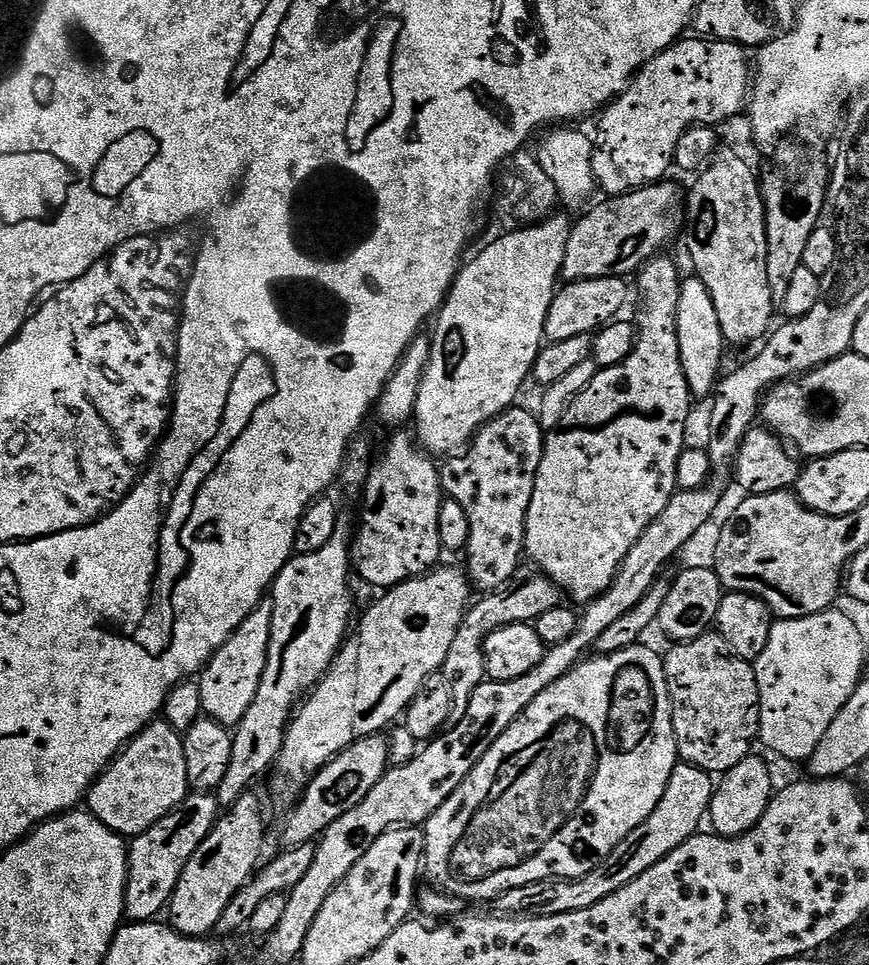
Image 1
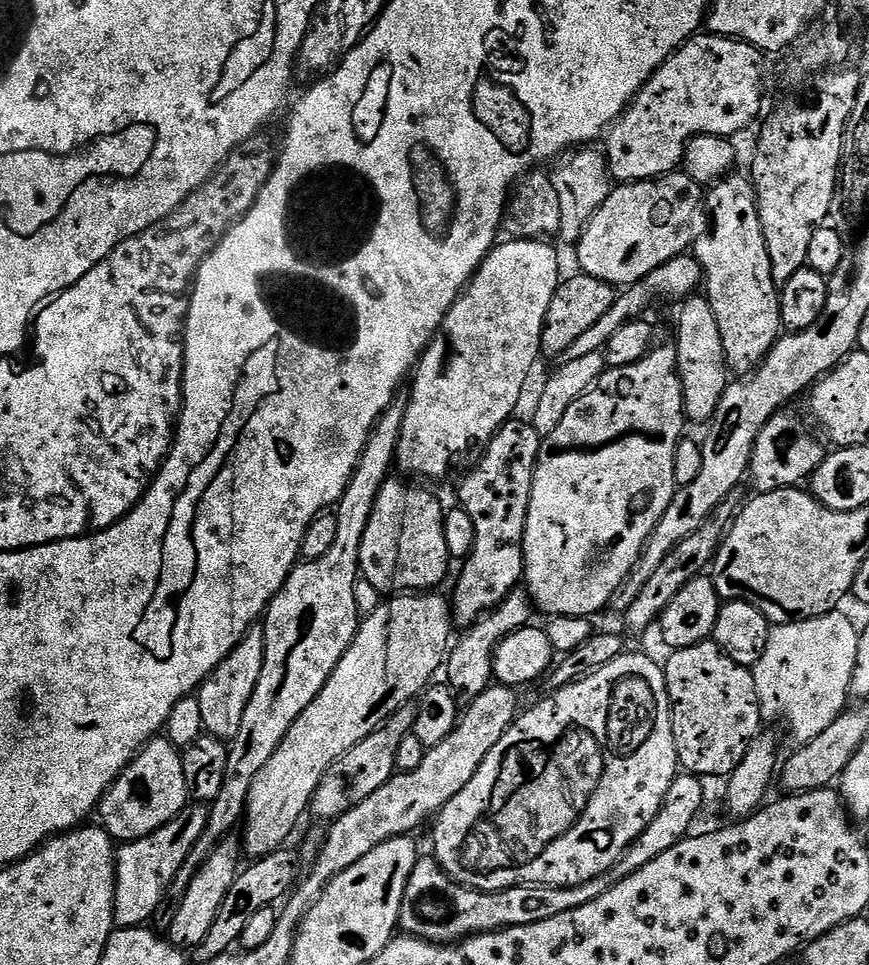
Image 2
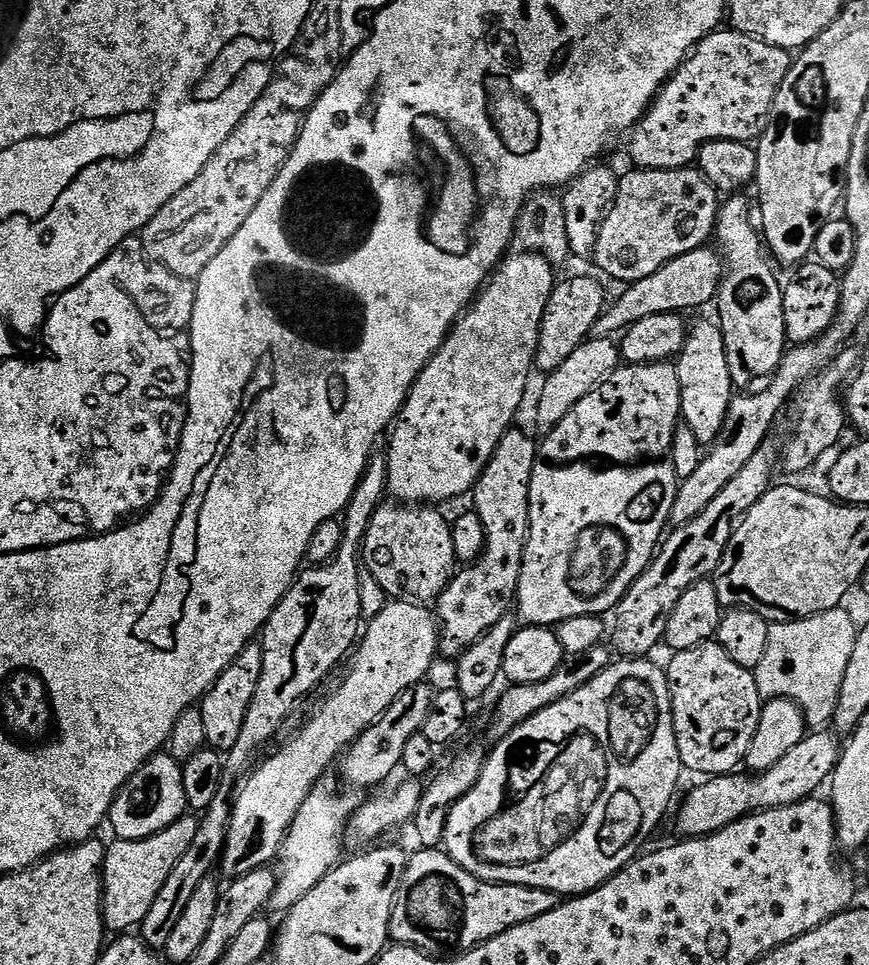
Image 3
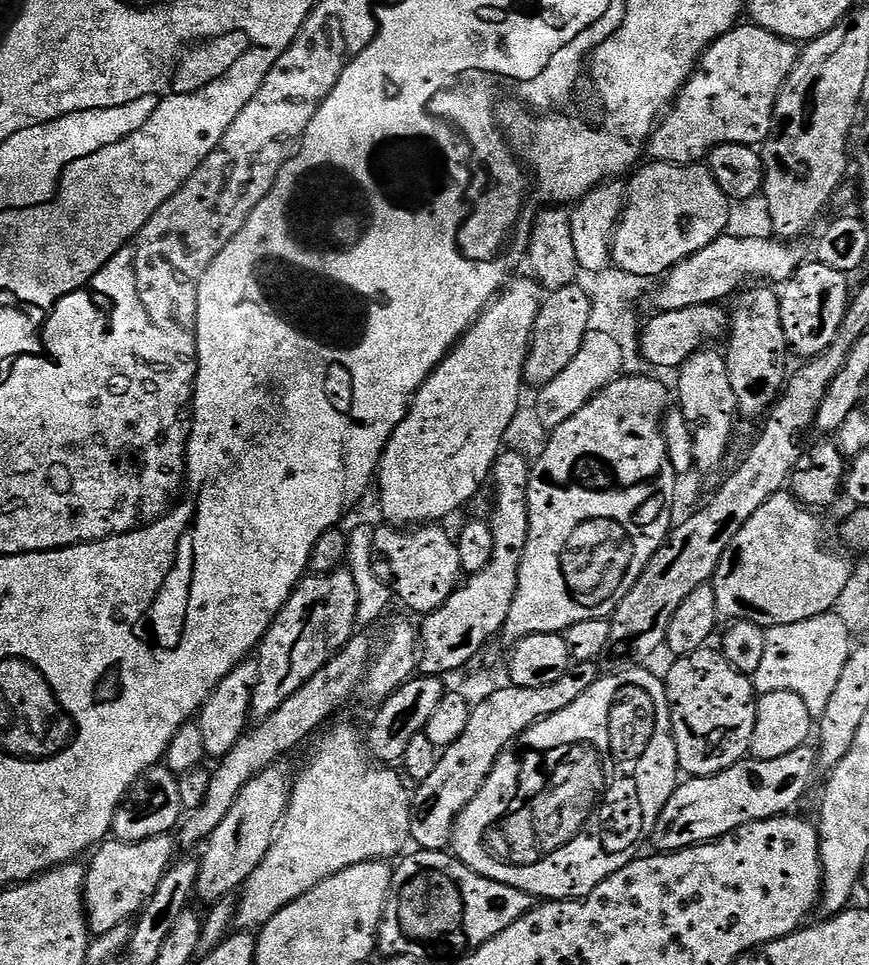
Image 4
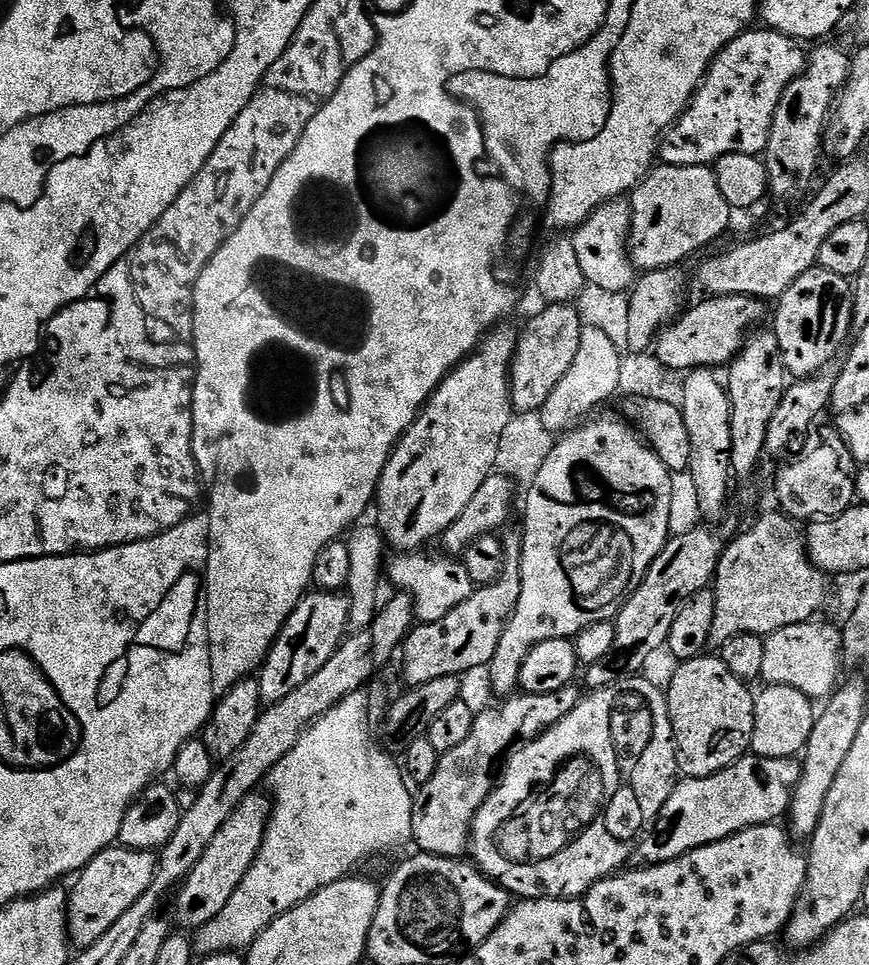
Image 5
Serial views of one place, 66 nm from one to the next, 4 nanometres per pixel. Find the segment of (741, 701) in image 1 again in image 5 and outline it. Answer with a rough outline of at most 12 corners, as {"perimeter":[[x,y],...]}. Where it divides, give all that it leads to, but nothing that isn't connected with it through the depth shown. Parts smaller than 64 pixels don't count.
{"perimeter":[[719,655],[666,687],[684,778],[749,751],[754,692]]}

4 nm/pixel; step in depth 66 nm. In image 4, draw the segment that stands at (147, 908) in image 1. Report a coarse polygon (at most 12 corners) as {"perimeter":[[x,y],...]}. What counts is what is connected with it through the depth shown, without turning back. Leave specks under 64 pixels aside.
{"perimeter":[[172,834],[108,838],[87,861],[98,937],[144,909],[177,859]]}

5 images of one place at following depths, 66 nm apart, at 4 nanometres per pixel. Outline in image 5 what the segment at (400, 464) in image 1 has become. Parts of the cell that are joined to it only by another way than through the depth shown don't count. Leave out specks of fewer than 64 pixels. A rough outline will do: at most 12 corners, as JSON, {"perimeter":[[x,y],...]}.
{"perimeter":[[417,550],[386,564],[416,620],[444,620],[474,591],[466,566]]}

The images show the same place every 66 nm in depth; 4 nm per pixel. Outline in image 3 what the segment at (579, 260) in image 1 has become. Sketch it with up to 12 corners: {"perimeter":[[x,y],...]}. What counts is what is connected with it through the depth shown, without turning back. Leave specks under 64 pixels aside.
{"perimeter":[[696,166],[620,176],[594,264],[650,278],[705,247],[721,201]]}

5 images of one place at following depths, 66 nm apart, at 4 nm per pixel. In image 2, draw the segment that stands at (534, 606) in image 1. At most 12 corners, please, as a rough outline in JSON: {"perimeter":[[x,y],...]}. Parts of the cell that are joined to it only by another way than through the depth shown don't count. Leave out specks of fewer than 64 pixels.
{"perimeter":[[518,587],[463,629],[446,657],[457,701],[493,687],[496,648],[529,627],[532,597]]}

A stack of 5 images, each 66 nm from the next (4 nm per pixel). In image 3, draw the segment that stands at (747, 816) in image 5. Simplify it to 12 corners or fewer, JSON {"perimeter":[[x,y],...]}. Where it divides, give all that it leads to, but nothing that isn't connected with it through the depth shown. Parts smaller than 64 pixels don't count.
{"perimeter":[[805,735],[768,772],[705,779],[684,800],[684,838],[815,797],[841,741]]}

